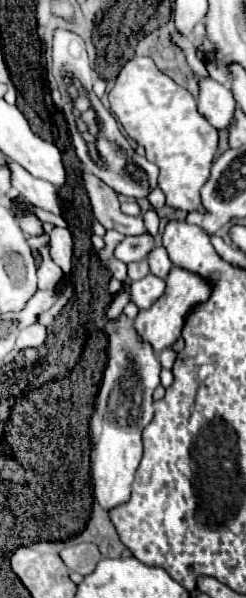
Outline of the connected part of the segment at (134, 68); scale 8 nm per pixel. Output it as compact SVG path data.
M135 55L131 61L123 65L115 81L115 87L109 91L109 103L111 103L111 113L121 121L127 135L135 139L139 145L143 145L147 151L145 157L159 167L159 187L167 197L167 205L181 211L195 211L195 209L203 211L199 189L207 181L207 171L217 151L217 131L197 111L195 97L187 89L179 87L171 77L163 75L149 57Z

